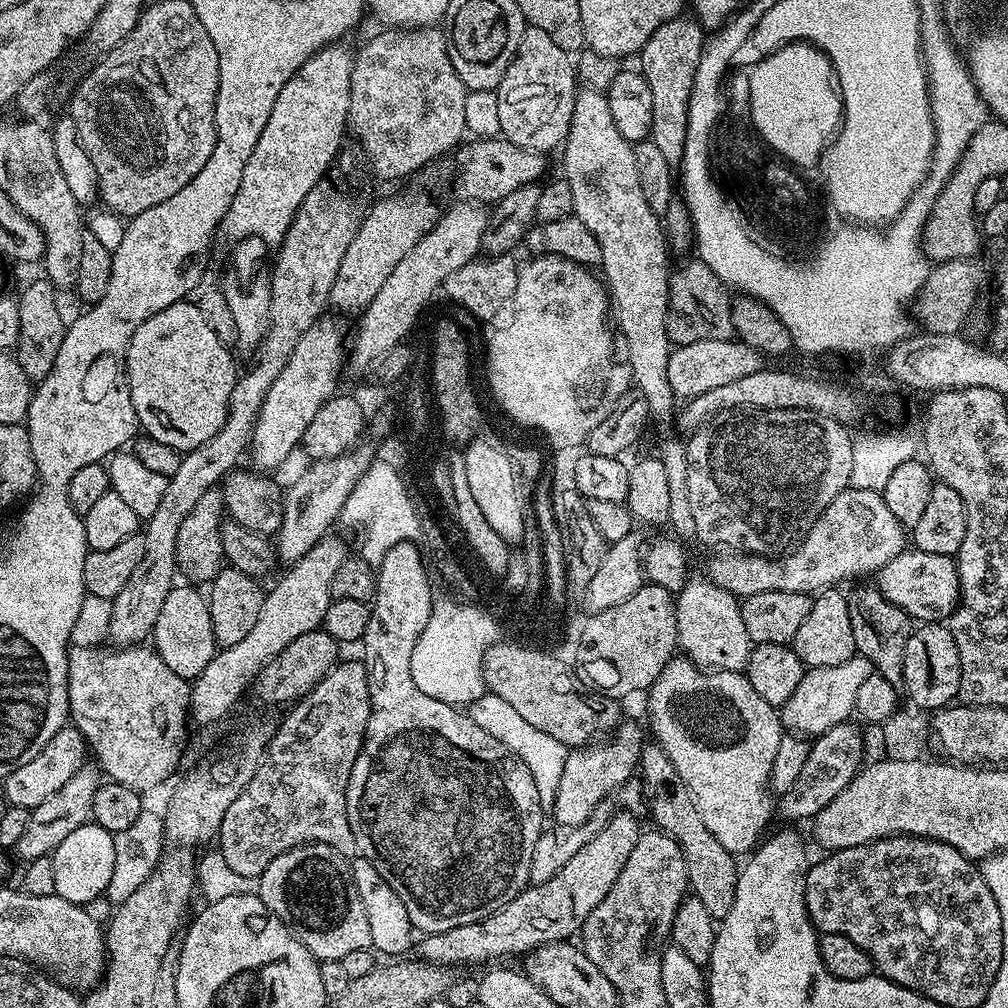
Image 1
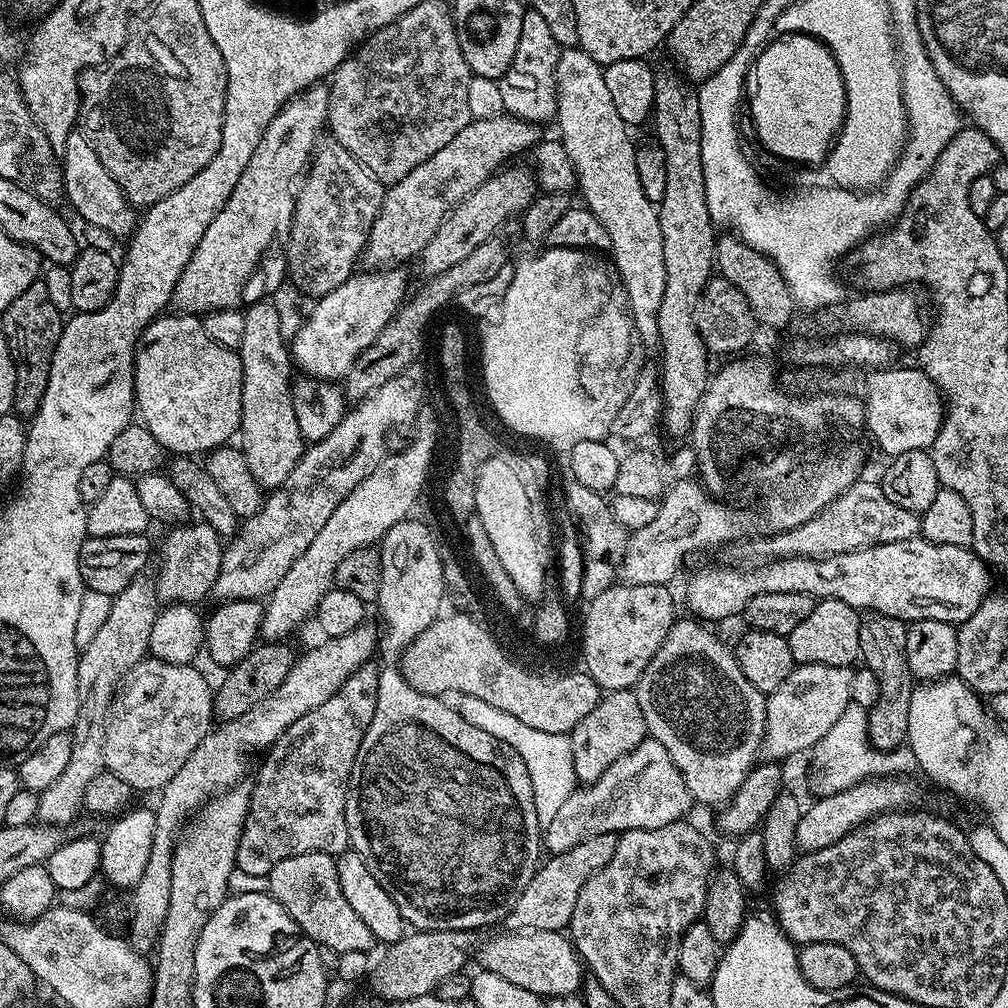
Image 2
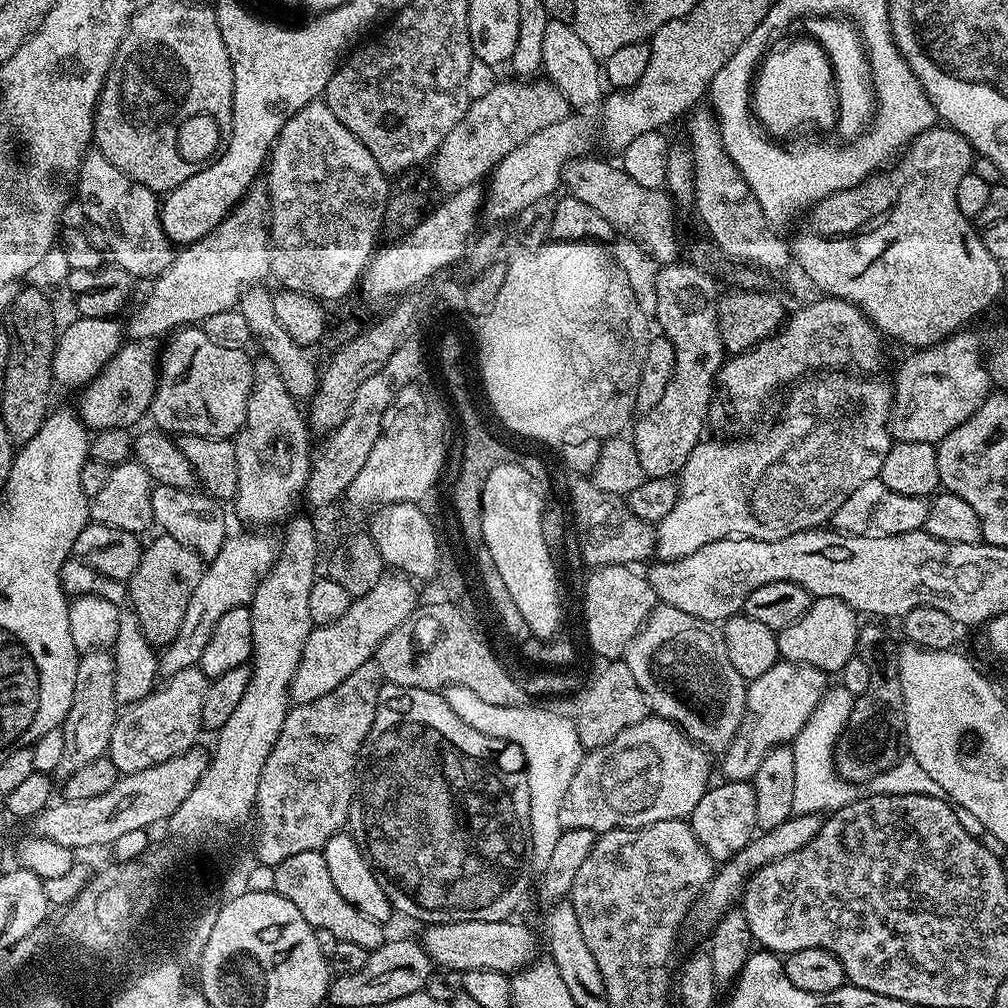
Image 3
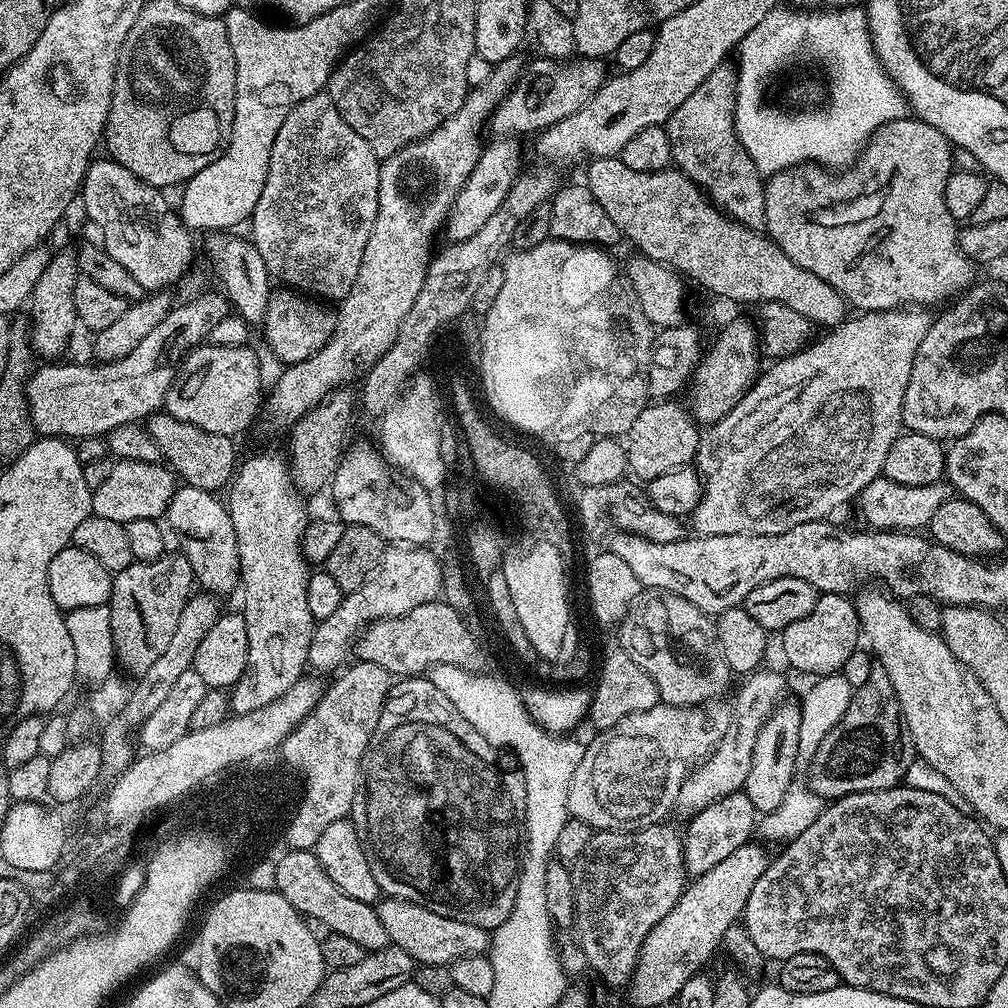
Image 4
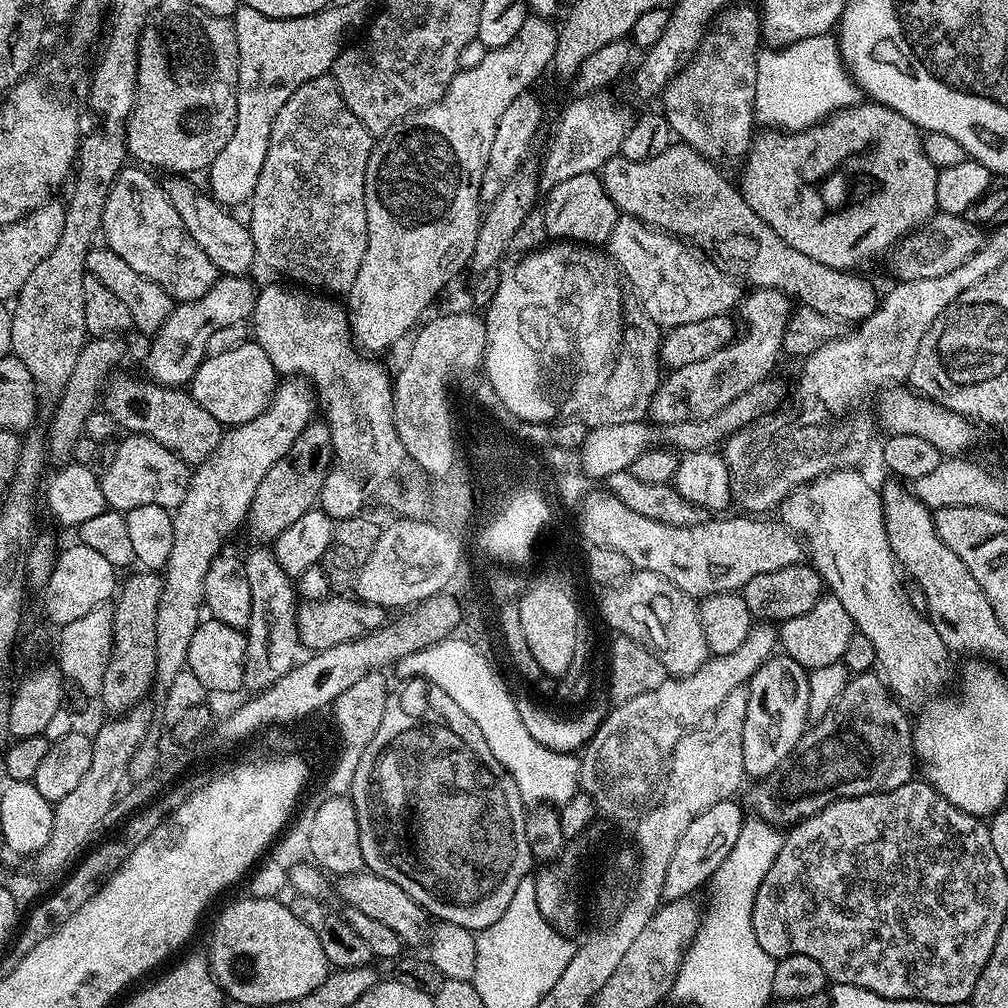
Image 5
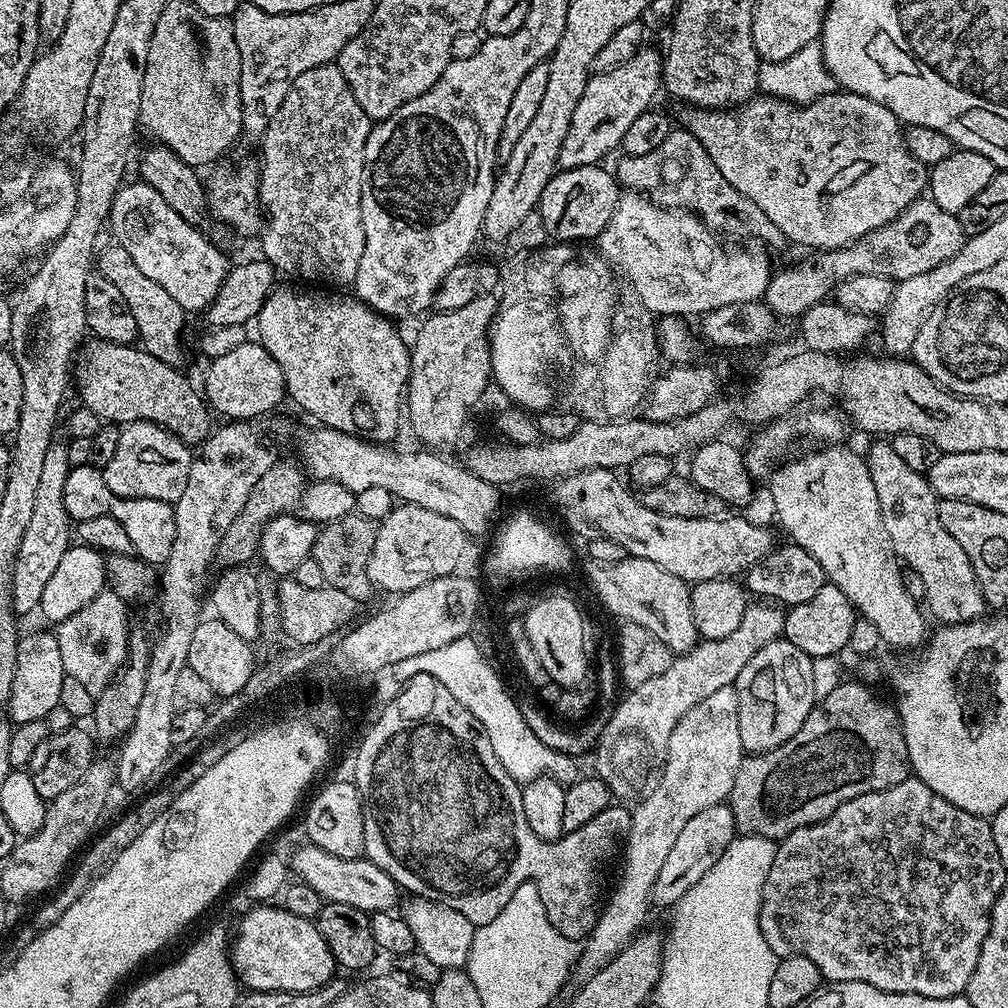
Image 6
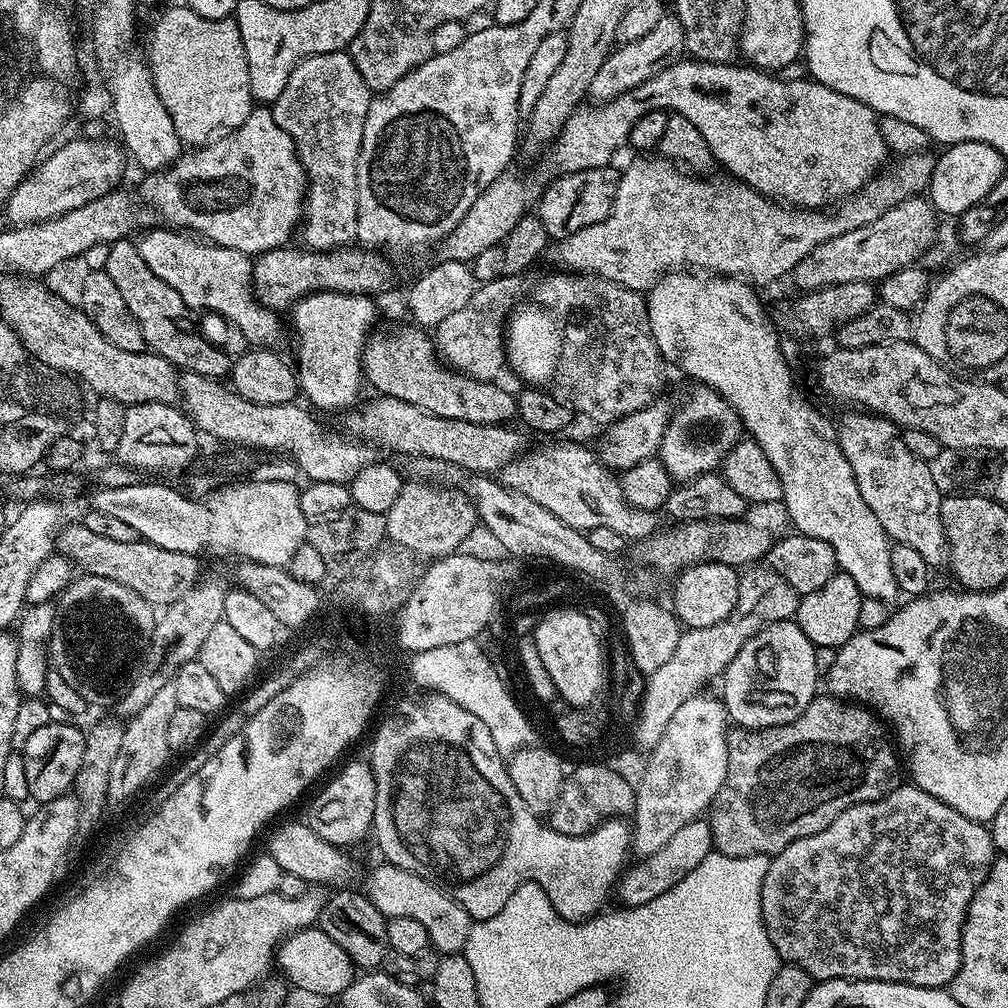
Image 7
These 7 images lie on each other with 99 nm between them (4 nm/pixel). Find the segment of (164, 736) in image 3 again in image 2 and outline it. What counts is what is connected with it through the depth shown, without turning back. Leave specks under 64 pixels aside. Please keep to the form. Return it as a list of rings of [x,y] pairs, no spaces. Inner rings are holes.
[[[155,658],[139,660],[124,677],[106,722],[104,767],[137,793],[163,789],[198,742],[214,727],[213,685],[192,664],[171,664]]]

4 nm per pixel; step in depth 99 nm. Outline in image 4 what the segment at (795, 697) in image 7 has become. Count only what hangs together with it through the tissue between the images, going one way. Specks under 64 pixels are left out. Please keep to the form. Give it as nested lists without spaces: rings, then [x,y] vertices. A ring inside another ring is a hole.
[[[781,702],[767,718],[762,730],[758,730],[758,742],[754,742],[754,758],[750,758],[750,774],[742,791],[754,802],[757,813],[773,812],[782,806],[782,798],[793,786],[798,765],[798,726],[800,709],[795,703]]]

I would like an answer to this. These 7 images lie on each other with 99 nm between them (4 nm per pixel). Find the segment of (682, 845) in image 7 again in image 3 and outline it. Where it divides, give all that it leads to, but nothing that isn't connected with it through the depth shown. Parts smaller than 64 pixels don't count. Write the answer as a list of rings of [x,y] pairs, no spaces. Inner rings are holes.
[[[730,780],[720,782],[720,785],[709,787],[694,806],[690,817],[690,823],[698,842],[710,854],[710,858],[717,862],[730,859],[738,850],[742,850],[750,843],[753,836],[757,835],[756,815],[756,791],[751,783],[746,780]]]

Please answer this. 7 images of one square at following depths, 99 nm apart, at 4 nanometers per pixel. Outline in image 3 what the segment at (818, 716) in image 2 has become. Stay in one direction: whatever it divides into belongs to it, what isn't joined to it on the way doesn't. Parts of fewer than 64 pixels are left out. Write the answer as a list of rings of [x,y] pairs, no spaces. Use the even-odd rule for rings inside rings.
[[[778,662],[766,670],[762,678],[751,680],[748,684],[748,710],[744,714],[744,722],[732,739],[731,746],[722,753],[723,779],[751,781],[758,766],[762,766],[762,758],[766,758],[773,746],[784,746],[795,740],[824,697],[830,684],[828,680],[829,677],[816,668],[787,662]]]

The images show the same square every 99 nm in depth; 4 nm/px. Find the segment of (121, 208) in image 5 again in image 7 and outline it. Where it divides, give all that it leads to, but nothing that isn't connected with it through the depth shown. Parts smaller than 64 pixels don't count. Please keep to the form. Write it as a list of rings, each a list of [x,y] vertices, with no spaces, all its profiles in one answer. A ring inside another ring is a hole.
[[[159,226],[153,232],[145,234],[138,240],[138,247],[142,258],[146,261],[146,266],[166,282],[166,286],[174,286],[178,294],[182,294],[182,302],[190,310],[203,310],[204,312],[217,312],[222,314],[231,322],[232,327],[237,332],[244,335],[245,341],[252,346],[276,346],[280,340],[280,335],[286,332],[286,328],[280,325],[280,320],[275,311],[270,308],[263,308],[256,300],[256,295],[252,292],[252,260],[244,252],[239,252],[226,246],[209,244],[203,238],[197,238],[184,230],[177,230],[171,226]]]

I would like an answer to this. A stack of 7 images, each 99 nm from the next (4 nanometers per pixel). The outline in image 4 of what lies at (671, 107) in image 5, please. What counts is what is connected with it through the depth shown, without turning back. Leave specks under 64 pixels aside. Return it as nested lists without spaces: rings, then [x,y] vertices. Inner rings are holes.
[[[725,62],[712,71],[710,78],[706,78],[674,114],[670,114],[666,125],[670,150],[675,167],[700,185],[704,195],[725,216],[737,224],[760,230],[764,228],[766,214],[765,181],[736,136],[735,109],[736,70],[731,63]]]

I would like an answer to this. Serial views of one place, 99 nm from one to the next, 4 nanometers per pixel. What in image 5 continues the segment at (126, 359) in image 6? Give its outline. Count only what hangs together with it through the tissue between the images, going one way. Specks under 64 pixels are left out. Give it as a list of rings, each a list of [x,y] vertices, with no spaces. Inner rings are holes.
[[[118,381],[116,388],[107,389],[102,400],[103,411],[109,412],[125,433],[150,437],[189,466],[197,466],[210,459],[225,434],[218,418],[214,418],[214,414],[208,410],[202,410],[202,406],[198,406],[198,402],[187,391],[166,388],[155,382],[147,383]]]

